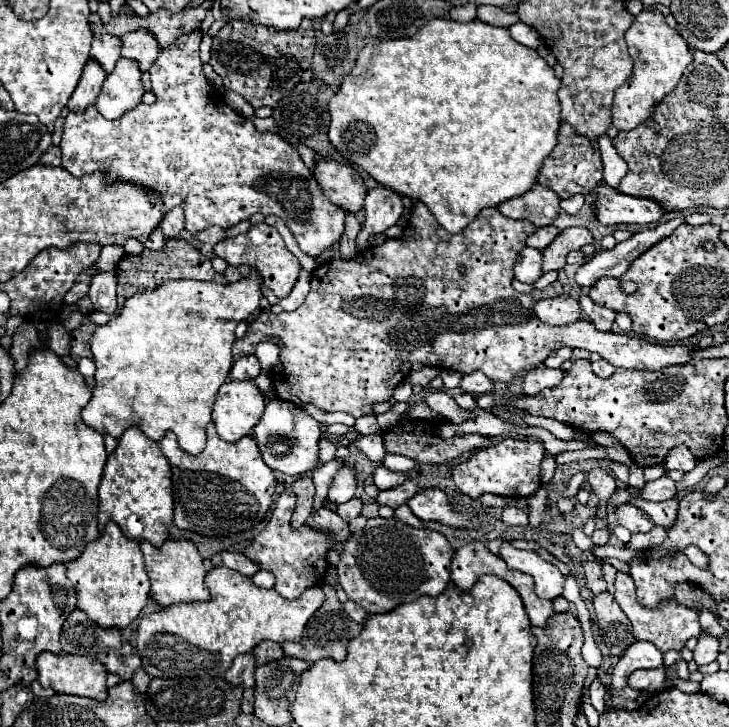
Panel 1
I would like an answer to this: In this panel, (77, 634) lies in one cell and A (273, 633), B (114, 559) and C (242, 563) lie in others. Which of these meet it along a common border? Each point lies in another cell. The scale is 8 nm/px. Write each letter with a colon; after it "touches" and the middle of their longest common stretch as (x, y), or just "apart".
A: touches (140, 657)
B: touches (94, 621)
C: apart

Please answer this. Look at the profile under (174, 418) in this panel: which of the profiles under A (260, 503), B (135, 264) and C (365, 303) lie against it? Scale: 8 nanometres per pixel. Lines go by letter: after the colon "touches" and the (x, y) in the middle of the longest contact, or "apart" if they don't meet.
A: touches (180, 446)
B: touches (167, 281)
C: touches (231, 350)

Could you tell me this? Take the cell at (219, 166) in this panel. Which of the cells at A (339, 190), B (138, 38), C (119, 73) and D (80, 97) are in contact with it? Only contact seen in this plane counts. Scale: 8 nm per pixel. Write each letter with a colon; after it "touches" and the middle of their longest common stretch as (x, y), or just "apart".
A: touches (325, 195)
B: touches (155, 61)
C: touches (114, 119)
D: touches (83, 111)

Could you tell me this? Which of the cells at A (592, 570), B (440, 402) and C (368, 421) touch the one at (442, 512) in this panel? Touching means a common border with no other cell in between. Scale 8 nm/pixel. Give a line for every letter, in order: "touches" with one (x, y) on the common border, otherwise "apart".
A: apart
B: apart
C: apart

